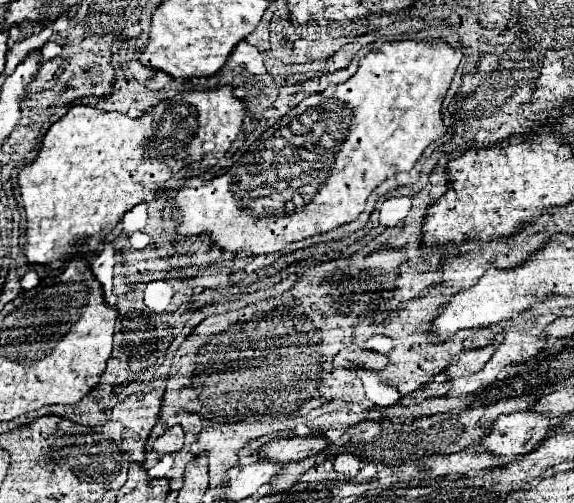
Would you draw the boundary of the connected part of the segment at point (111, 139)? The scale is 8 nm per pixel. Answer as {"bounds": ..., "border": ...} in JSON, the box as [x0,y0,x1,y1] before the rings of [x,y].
{"bounds":[18,85,246,269],"border":[[[222,85],[206,91],[178,91],[172,99],[160,101],[152,111],[138,119],[130,119],[118,111],[102,111],[90,105],[74,105],[62,119],[58,119],[46,133],[42,149],[34,163],[26,165],[18,175],[18,185],[26,209],[26,257],[28,263],[42,263],[52,269],[64,265],[76,241],[86,241],[90,251],[96,251],[104,237],[116,227],[126,211],[134,205],[156,199],[164,183],[182,167],[204,157],[204,165],[214,165],[232,147],[242,121],[246,105],[234,97],[232,85]]]}

